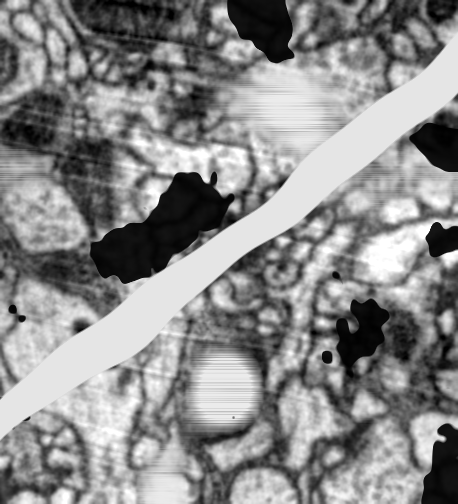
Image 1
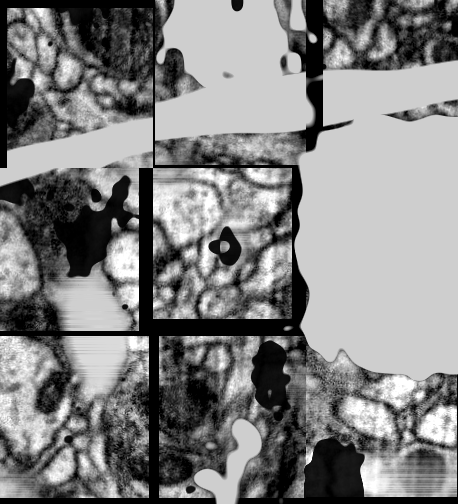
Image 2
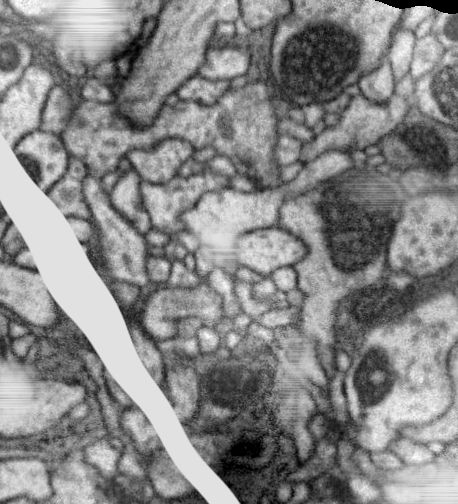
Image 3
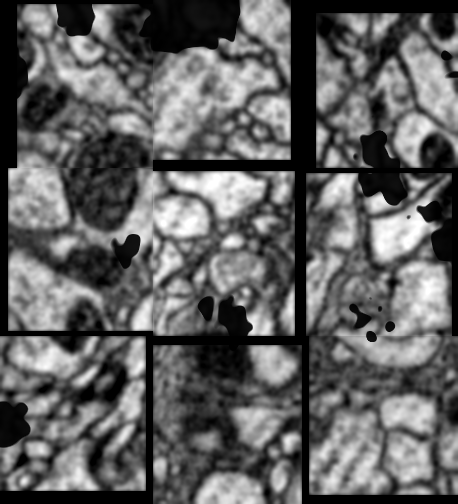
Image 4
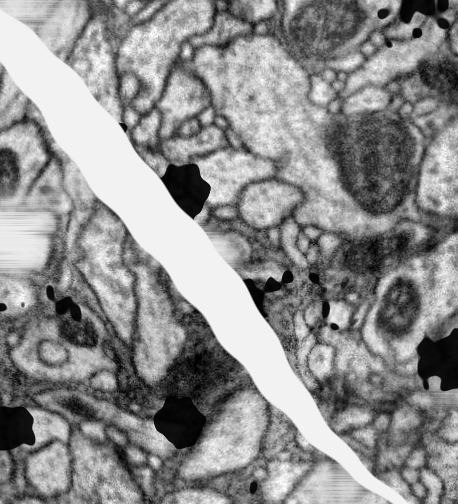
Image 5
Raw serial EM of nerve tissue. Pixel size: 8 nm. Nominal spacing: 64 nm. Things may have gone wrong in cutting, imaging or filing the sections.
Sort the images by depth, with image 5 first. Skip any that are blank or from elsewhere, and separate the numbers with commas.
5, 4, 3, 2, 1

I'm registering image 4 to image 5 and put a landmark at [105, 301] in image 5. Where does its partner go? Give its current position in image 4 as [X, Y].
[327, 287]

